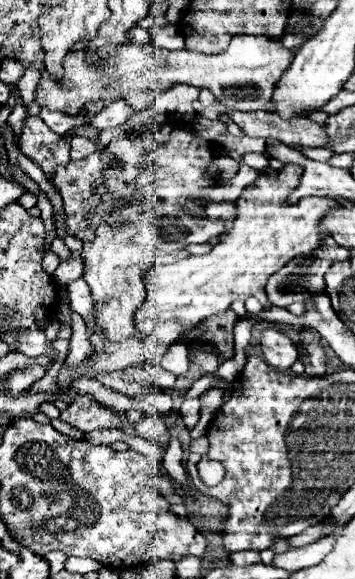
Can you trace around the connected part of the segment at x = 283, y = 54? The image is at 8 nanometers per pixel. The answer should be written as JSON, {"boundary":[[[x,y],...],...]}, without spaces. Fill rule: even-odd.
{"boundary":[[[234,35],[228,51],[220,55],[206,55],[194,51],[166,51],[150,45],[106,45],[96,51],[100,63],[89,65],[85,62],[85,51],[71,51],[64,58],[64,76],[62,83],[56,83],[42,71],[42,79],[36,91],[40,105],[46,105],[52,111],[68,111],[78,115],[84,111],[86,103],[96,103],[104,99],[122,99],[130,91],[152,91],[166,93],[170,87],[184,83],[196,89],[208,89],[212,95],[228,109],[236,111],[266,111],[270,107],[272,91],[284,69],[292,63],[294,53],[282,45],[282,39],[270,39],[262,35]]]}

